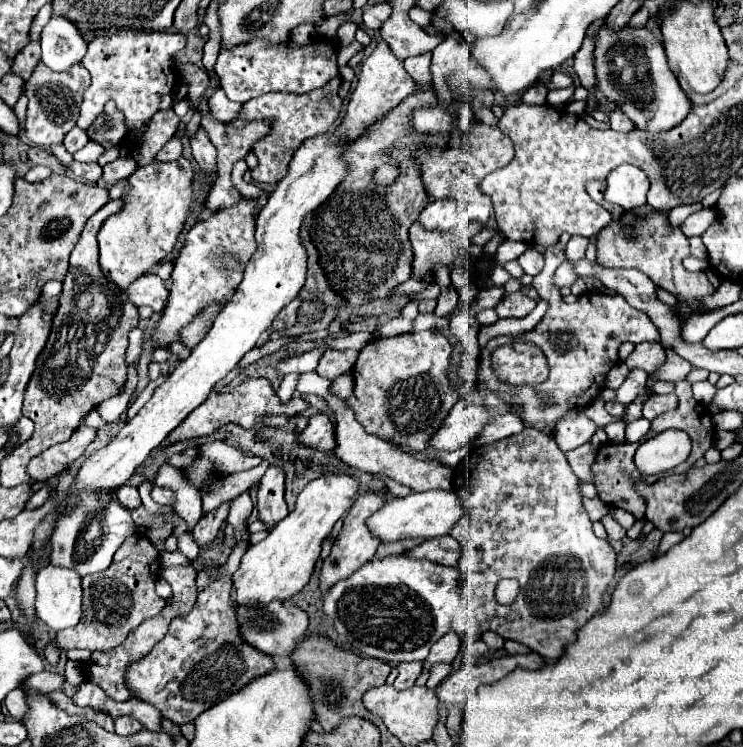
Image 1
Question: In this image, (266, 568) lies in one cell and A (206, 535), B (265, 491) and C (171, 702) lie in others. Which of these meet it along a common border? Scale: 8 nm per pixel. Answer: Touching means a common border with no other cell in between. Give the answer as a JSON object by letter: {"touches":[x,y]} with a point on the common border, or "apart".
{"A":"apart","B":{"touches":[280,521]},"C":{"touches":[231,592]}}

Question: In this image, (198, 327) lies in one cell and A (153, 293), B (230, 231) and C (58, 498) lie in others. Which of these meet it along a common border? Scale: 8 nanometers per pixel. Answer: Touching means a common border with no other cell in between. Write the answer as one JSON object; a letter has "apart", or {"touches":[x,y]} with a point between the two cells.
{"A":"apart","B":{"touches":[198,316]},"C":{"touches":[209,328]}}

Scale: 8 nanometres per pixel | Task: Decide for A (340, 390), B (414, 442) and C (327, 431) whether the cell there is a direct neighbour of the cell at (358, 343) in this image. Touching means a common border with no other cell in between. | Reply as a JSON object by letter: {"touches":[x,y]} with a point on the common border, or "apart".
{"A":"apart","B":{"touches":[366,343]},"C":"apart"}

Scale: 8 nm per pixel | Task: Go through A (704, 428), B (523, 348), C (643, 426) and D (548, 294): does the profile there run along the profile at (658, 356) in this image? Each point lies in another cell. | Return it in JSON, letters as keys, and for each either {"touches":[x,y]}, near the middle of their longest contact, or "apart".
{"A":"apart","B":"apart","C":"apart","D":{"touches":[647,341]}}

